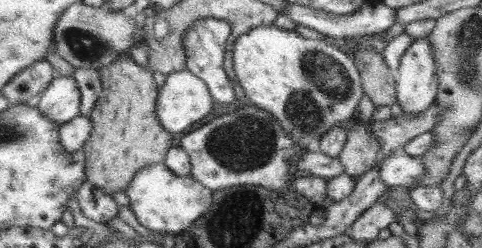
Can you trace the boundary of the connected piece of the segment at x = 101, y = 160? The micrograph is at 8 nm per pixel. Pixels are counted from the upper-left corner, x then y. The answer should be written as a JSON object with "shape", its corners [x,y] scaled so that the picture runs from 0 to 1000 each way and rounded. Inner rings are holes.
{"shape":[[[251,218],[247,242],[218,266],[207,290],[218,327],[216,363],[189,476],[195,500],[195,544],[174,597],[180,625],[183,734],[210,754],[224,786],[239,774],[263,778],[280,710],[288,706],[301,673],[344,653],[363,585],[363,544],[340,512],[336,480],[330,476],[328,415],[336,351],[322,319],[320,278],[288,262],[272,218]]]}

